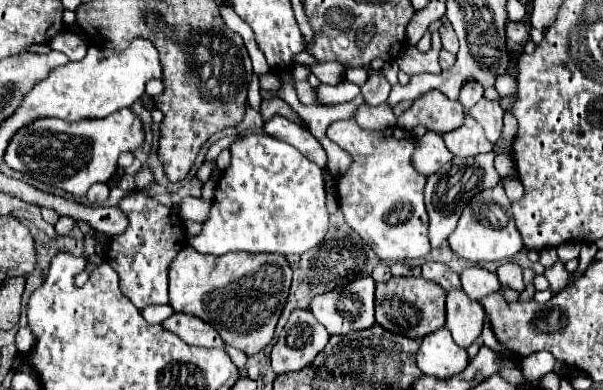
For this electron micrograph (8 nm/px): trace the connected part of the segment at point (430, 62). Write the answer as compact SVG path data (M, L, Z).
M438 31L432 33L431 49L427 53L419 53L417 47L407 45L405 51L397 57L397 65L401 71L405 71L407 75L417 75L417 73L433 73L438 74L442 71L437 63L437 55L441 51L441 39Z

